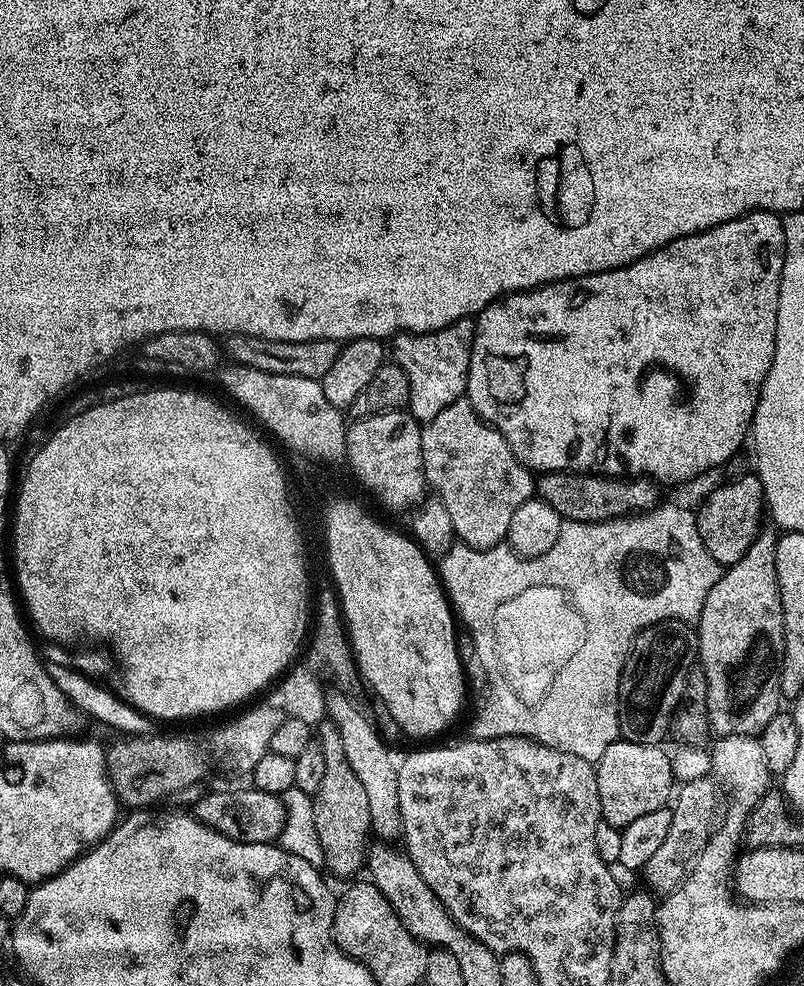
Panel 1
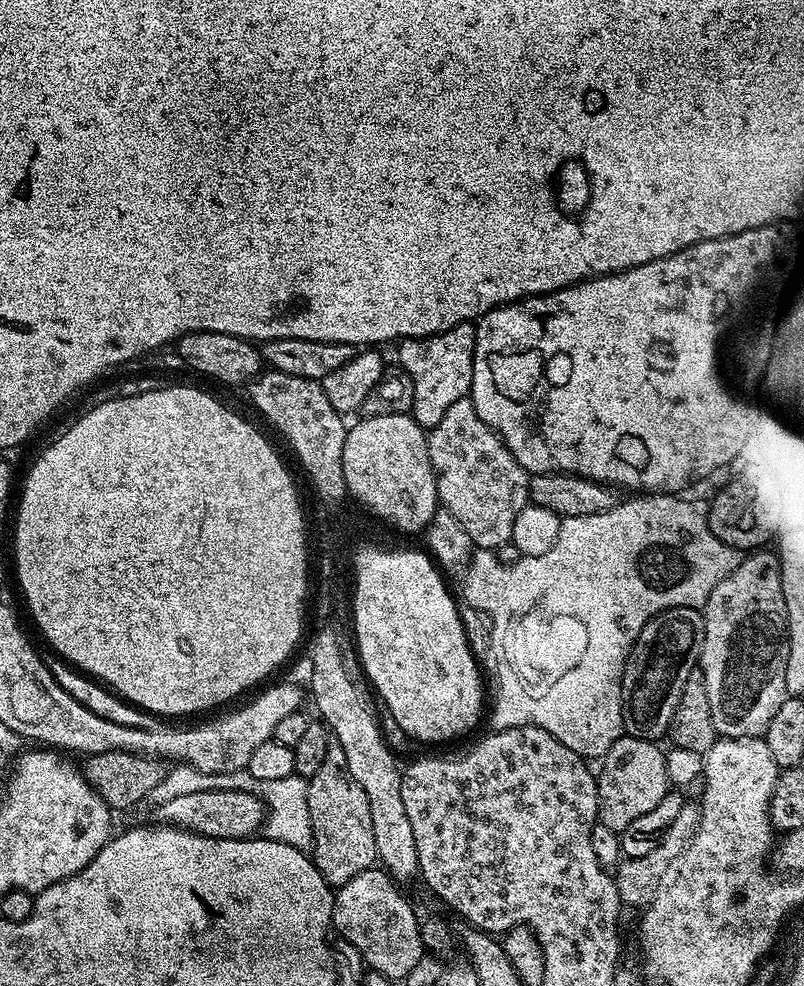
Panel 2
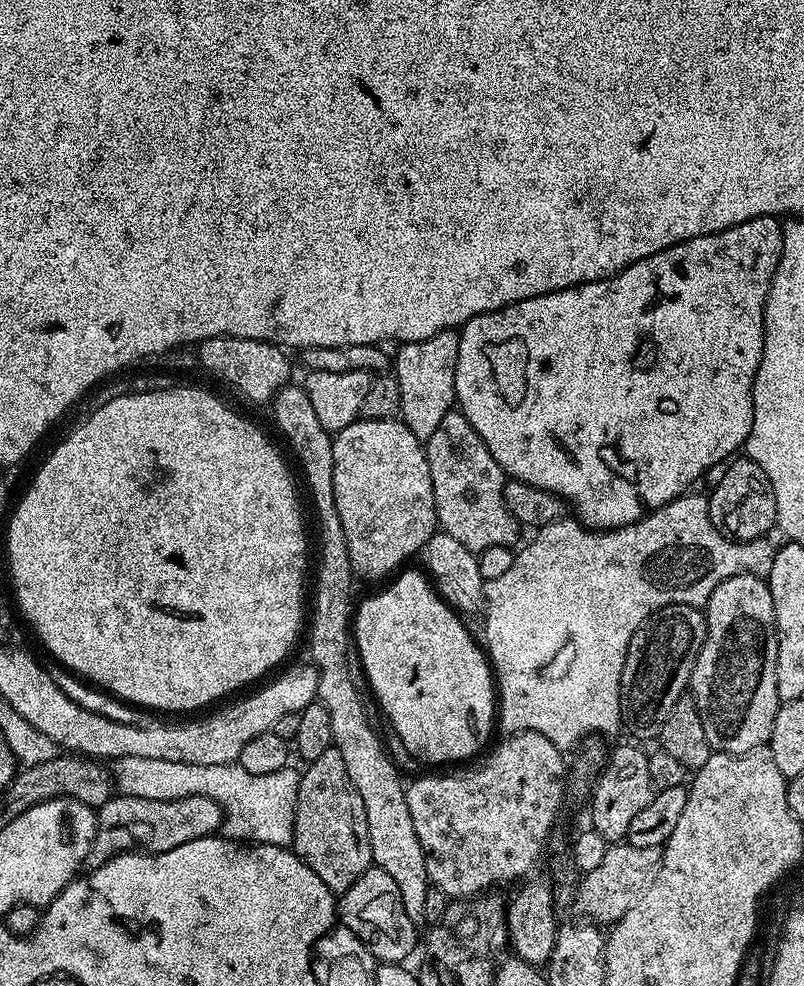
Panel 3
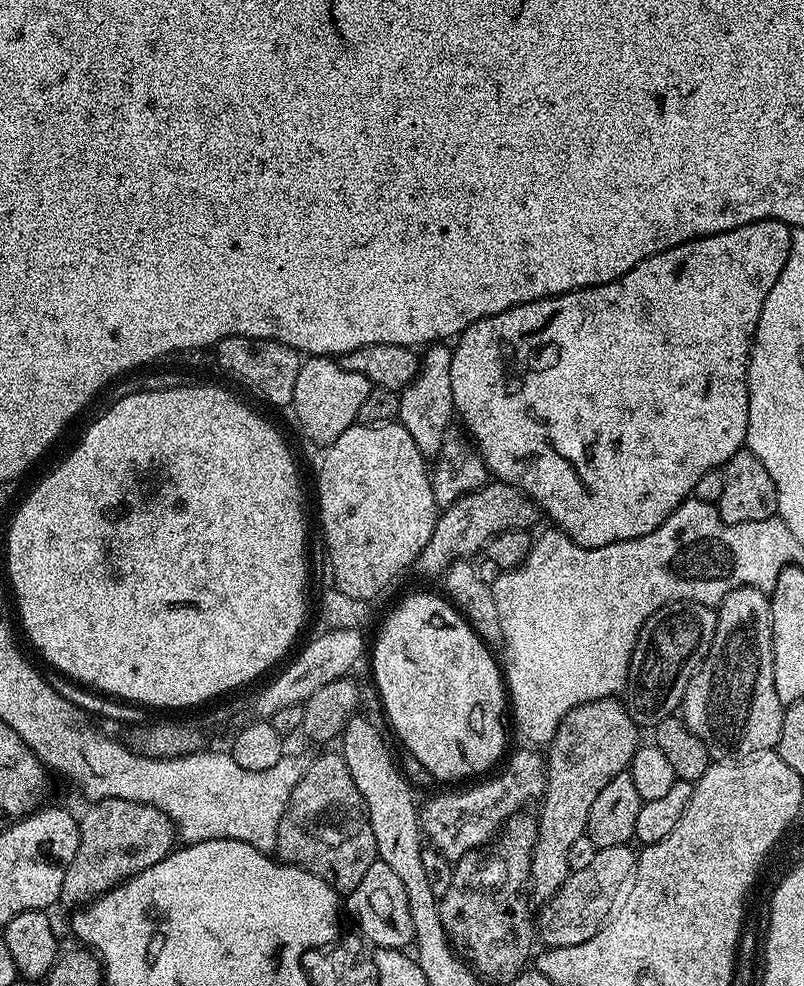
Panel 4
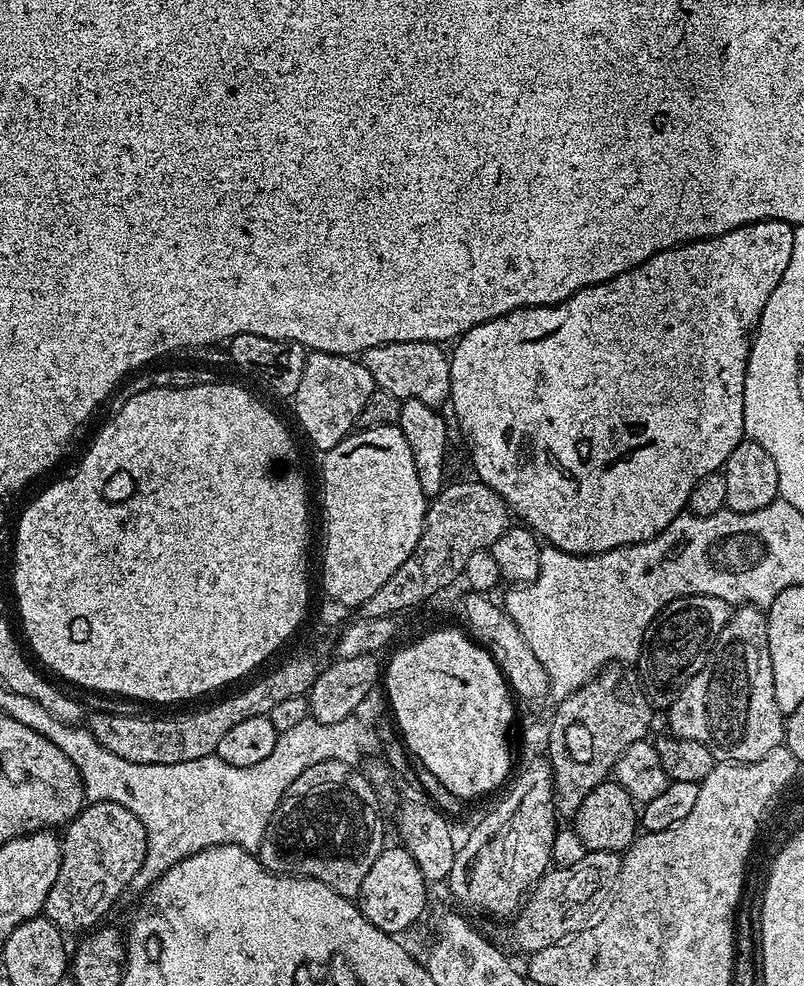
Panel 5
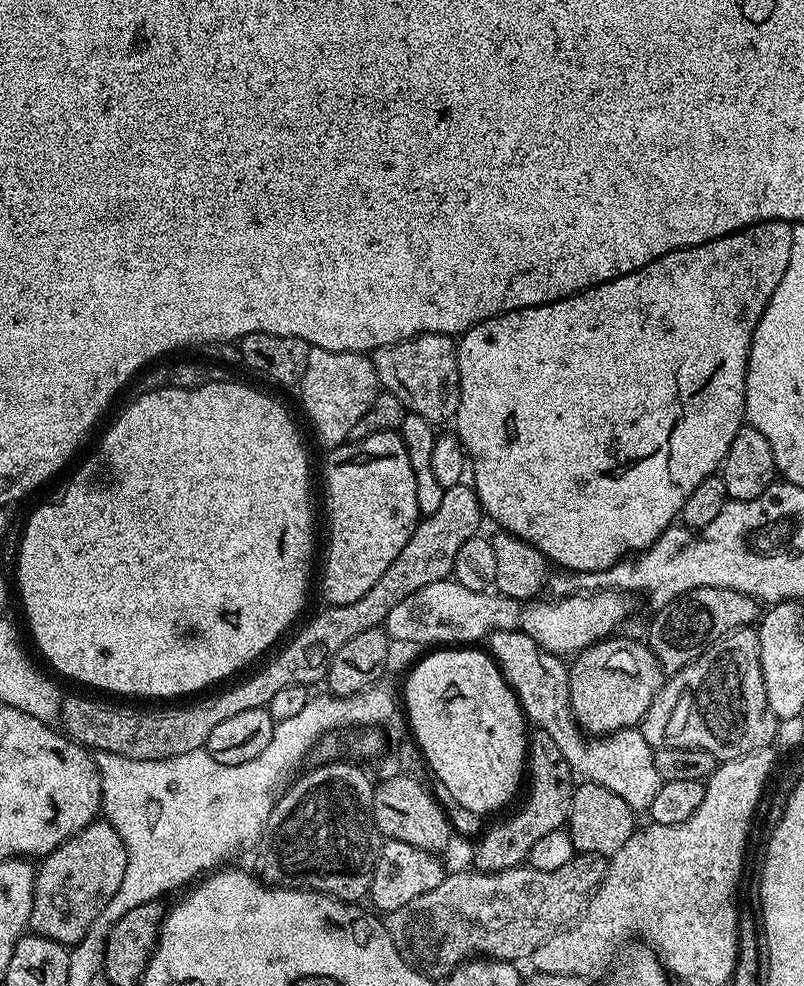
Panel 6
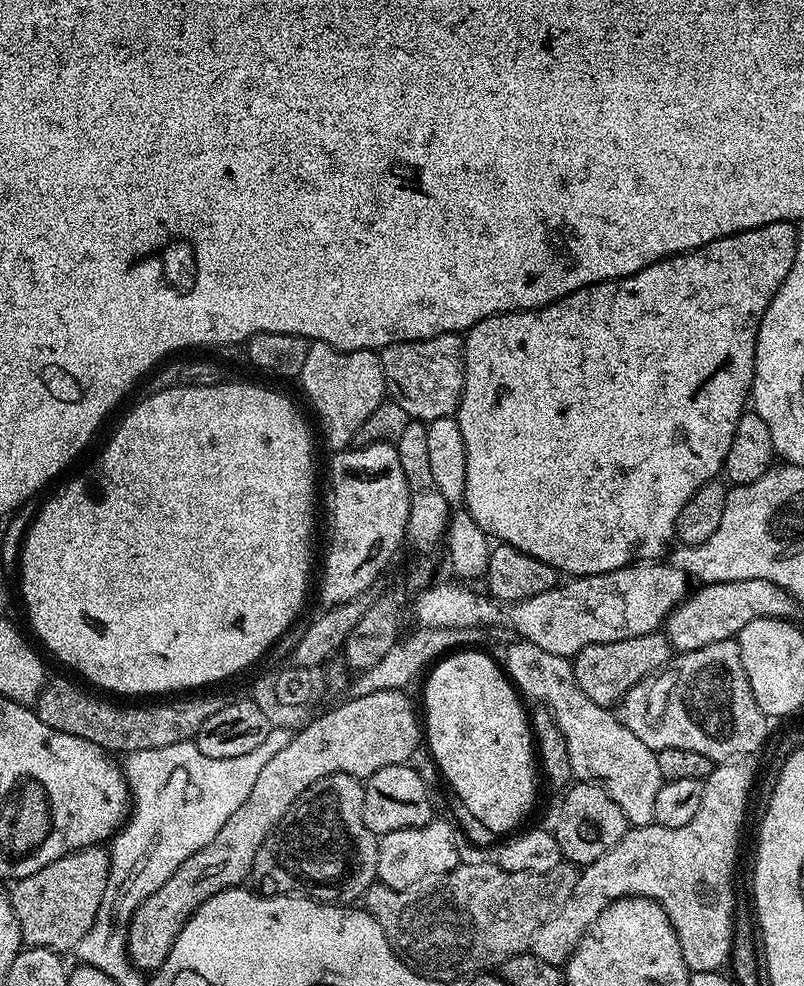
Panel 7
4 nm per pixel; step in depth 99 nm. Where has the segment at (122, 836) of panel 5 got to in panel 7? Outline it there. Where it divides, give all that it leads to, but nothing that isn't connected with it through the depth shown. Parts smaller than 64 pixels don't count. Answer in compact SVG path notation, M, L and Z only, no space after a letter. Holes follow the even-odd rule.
M104 846L80 848L76 852L66 854L30 874L26 878L15 881L11 885L12 909L18 918L21 941L30 948L48 948L51 952L71 953L86 938L86 930L94 926L94 918L98 914L98 906L102 906L102 898L106 894L106 882L110 878L109 849Z

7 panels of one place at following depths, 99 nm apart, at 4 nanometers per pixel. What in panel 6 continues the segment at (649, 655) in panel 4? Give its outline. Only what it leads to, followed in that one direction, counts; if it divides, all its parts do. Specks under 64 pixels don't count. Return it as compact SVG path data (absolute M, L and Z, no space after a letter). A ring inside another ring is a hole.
M714 586L695 588L674 598L655 613L656 617L648 624L646 643L658 658L661 669L671 674L693 664L702 649L713 640L721 640L726 633L736 628L755 625L761 612L761 605L755 596Z

